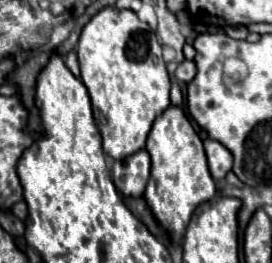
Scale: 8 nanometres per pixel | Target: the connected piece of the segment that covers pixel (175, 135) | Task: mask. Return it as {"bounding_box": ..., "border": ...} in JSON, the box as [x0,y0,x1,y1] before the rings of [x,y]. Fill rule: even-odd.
{"bounding_box":[143,107,217,247],"border":[[[169,107],[161,117],[157,117],[149,131],[145,149],[151,157],[151,179],[143,197],[151,215],[169,235],[167,241],[177,247],[185,235],[193,211],[201,203],[211,201],[217,193],[215,181],[205,161],[205,149],[199,135],[179,107]]]}

